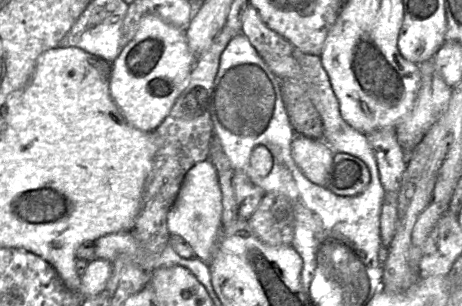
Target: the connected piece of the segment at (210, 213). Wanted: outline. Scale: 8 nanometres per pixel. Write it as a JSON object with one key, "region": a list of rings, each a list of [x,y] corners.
{"region":[[[209,160],[194,165],[186,174],[178,196],[167,214],[170,235],[178,235],[192,247],[195,256],[209,264],[222,230],[222,192],[217,172]]]}

